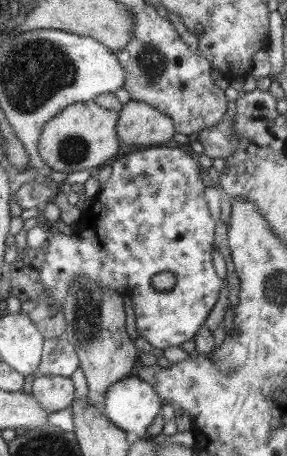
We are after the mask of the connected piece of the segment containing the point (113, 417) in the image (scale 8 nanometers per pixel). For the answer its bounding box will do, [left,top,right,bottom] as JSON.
[101,377,161,438]

